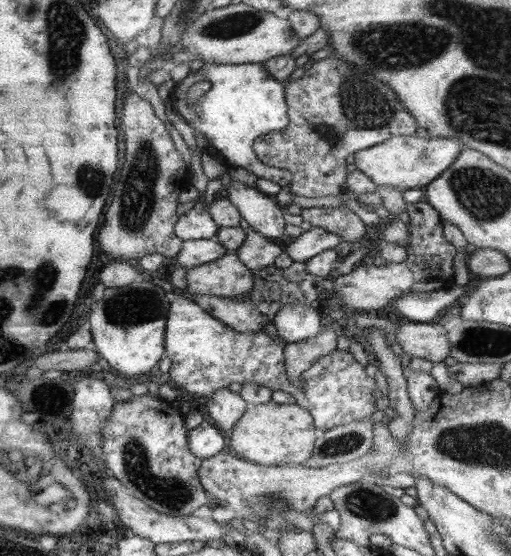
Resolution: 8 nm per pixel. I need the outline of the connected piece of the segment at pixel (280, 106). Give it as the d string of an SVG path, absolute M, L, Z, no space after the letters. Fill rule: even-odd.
M205 63L200 69L190 72L173 92L171 103L174 110L181 114L188 124L198 130L212 146L211 153L231 168L246 168L256 177L277 183L280 187L290 186L294 174L290 170L270 166L257 155L255 142L264 134L284 130L291 123L288 114L288 102L284 94L286 83L274 78L263 63L250 64L216 64ZM206 80L211 88L206 91L190 109L188 107L188 90L196 82Z

